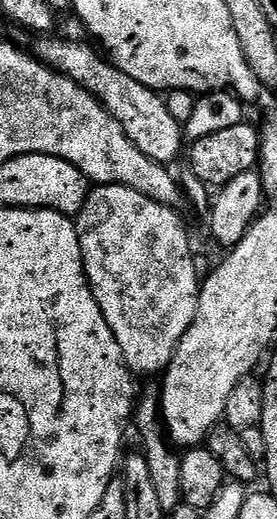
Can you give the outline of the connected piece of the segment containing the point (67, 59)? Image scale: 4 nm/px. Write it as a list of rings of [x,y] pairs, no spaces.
[[[56,33],[37,39],[40,40],[34,48],[36,58],[47,63],[60,75],[70,77],[70,81],[86,89],[99,103],[104,104],[104,108],[114,116],[118,125],[122,125],[126,137],[130,137],[130,141],[134,141],[134,145],[138,145],[138,149],[142,149],[146,157],[165,165],[172,165],[179,155],[181,158],[186,147],[186,131],[170,113],[167,98],[161,92],[122,73],[122,69],[112,66],[95,46],[87,47],[76,39],[59,39]]]

